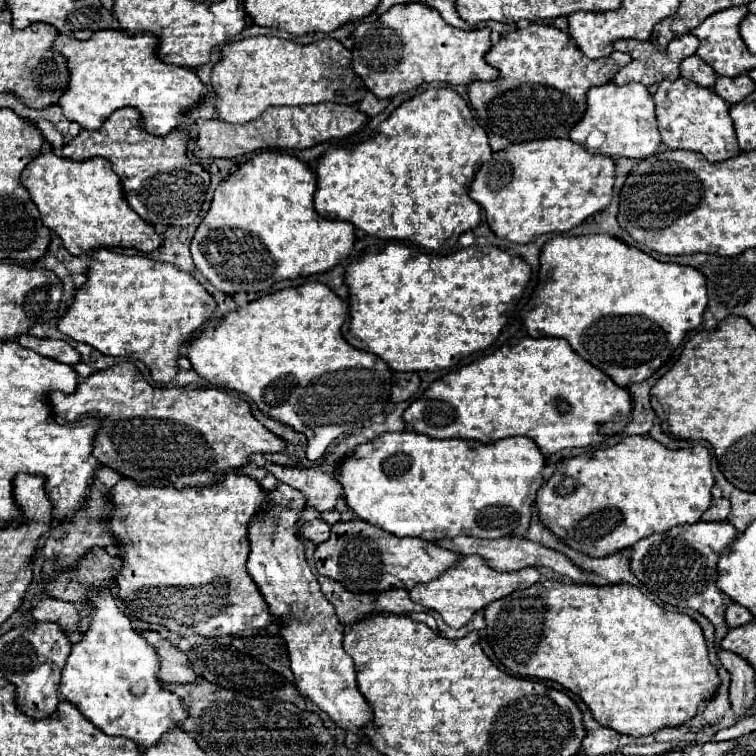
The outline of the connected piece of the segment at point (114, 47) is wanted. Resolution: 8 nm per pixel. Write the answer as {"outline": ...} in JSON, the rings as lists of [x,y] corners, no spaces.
{"outline":[[[99,30],[95,36],[89,40],[73,40],[67,36],[57,36],[53,50],[65,56],[67,68],[69,68],[69,84],[63,96],[59,98],[59,106],[63,110],[63,116],[71,122],[77,122],[83,130],[99,130],[101,124],[119,108],[131,106],[137,108],[143,122],[145,130],[153,136],[167,136],[179,120],[187,114],[187,110],[203,100],[207,94],[207,88],[203,82],[195,76],[193,70],[189,68],[179,68],[179,66],[169,66],[165,62],[159,62],[155,58],[155,46],[157,40],[153,34],[129,34],[125,30]]]}

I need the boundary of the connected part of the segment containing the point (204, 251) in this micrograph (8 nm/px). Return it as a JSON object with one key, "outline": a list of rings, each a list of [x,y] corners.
{"outline":[[[279,152],[255,154],[217,186],[211,206],[191,240],[195,268],[225,294],[267,292],[275,282],[331,270],[351,252],[355,242],[355,226],[343,220],[321,218],[313,208],[313,194],[315,174],[299,158]]]}

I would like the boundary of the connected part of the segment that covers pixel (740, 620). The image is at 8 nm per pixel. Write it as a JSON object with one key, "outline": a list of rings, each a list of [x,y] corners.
{"outline":[[[731,604],[727,610],[725,610],[725,622],[729,628],[737,628],[737,626],[743,626],[747,622],[751,622],[753,616],[751,612],[747,612],[747,608],[739,606],[739,604]]]}

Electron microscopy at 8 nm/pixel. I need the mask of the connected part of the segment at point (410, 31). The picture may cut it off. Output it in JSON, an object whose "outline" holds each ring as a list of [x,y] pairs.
{"outline":[[[399,4],[399,6],[393,6],[391,10],[387,10],[385,14],[381,14],[377,20],[373,20],[373,22],[363,22],[363,24],[359,24],[359,26],[353,30],[353,50],[351,50],[351,52],[353,52],[353,62],[351,62],[351,64],[353,64],[355,74],[359,74],[359,78],[365,82],[365,86],[367,86],[375,96],[379,96],[379,98],[391,98],[391,96],[395,96],[395,94],[409,92],[409,90],[413,90],[413,88],[417,88],[417,86],[421,86],[421,84],[427,84],[427,82],[469,84],[469,82],[475,82],[475,80],[495,80],[495,78],[499,76],[499,72],[485,62],[485,54],[487,54],[487,50],[491,48],[491,38],[489,38],[489,36],[491,36],[491,30],[489,30],[489,28],[463,32],[463,30],[459,30],[459,28],[449,26],[449,24],[441,18],[441,14],[439,14],[435,8],[431,8],[431,6],[425,6],[425,4]]]}

